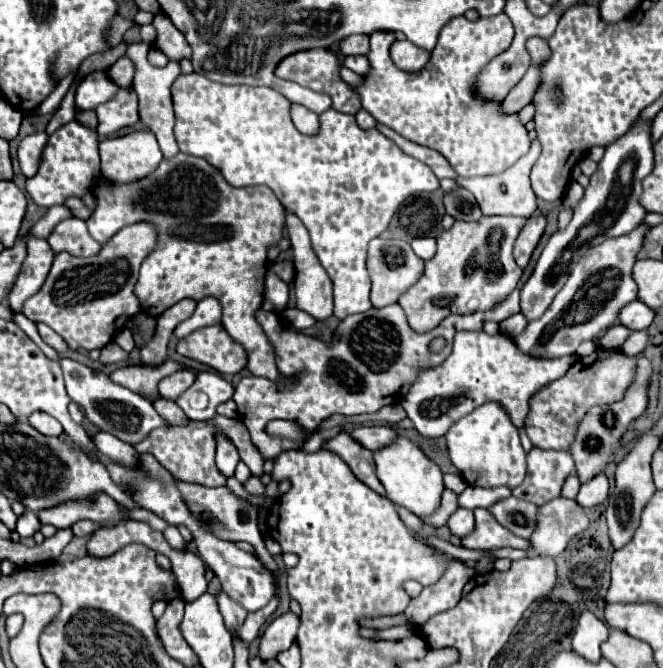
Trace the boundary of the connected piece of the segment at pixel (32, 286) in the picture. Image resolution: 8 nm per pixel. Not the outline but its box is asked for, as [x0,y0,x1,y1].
[9,237,55,311]

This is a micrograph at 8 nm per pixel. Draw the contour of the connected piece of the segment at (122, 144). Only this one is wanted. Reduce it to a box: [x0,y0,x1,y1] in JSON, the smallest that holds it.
[99,129,163,183]

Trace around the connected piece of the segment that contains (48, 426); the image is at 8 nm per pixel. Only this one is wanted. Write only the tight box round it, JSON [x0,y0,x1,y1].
[29,411,63,435]

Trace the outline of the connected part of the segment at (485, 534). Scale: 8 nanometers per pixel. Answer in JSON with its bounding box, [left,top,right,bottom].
[461,509,529,551]

